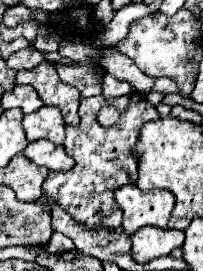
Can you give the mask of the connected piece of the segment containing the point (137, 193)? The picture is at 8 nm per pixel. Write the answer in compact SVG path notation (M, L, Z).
M135 184L115 192L115 200L123 208L123 228L135 234L143 226L165 228L175 206L175 196L169 190L141 192Z

